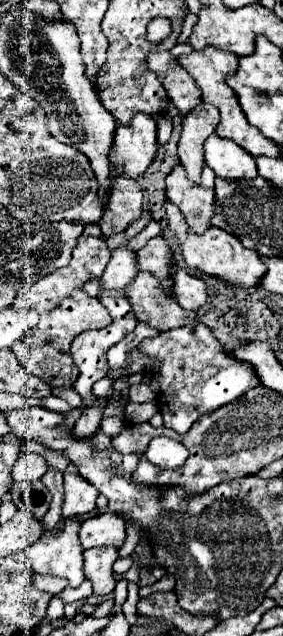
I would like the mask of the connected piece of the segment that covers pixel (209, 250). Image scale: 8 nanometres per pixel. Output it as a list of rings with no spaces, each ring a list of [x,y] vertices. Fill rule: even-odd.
[[[166,199],[162,207],[166,211],[168,229],[176,235],[176,241],[180,243],[182,257],[184,257],[188,267],[198,269],[198,271],[208,273],[208,275],[216,275],[216,277],[232,283],[232,285],[242,285],[242,287],[260,285],[260,277],[264,275],[264,263],[260,261],[260,255],[256,251],[246,249],[236,237],[232,237],[230,233],[226,233],[226,231],[218,229],[218,227],[210,227],[210,229],[204,231],[204,235],[196,235],[196,233],[192,233],[188,229],[180,209],[172,201]]]

